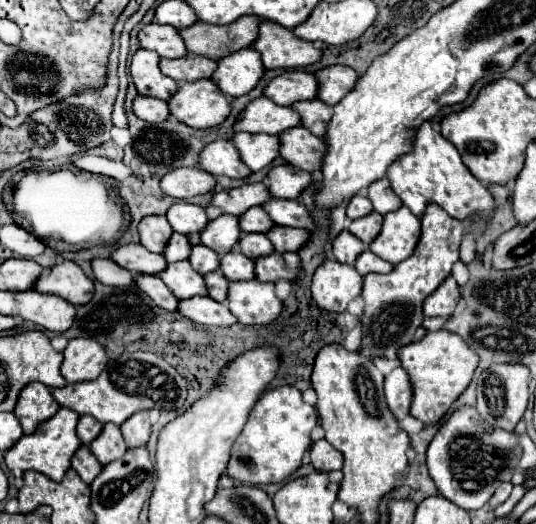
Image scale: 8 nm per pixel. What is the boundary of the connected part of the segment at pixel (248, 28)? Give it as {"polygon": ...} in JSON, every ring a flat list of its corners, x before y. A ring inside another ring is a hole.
{"polygon":[[239,18,231,26,207,26,195,22,189,28,179,30,191,56,207,56,219,60,235,50,247,48,255,42,259,32,259,18]]}

